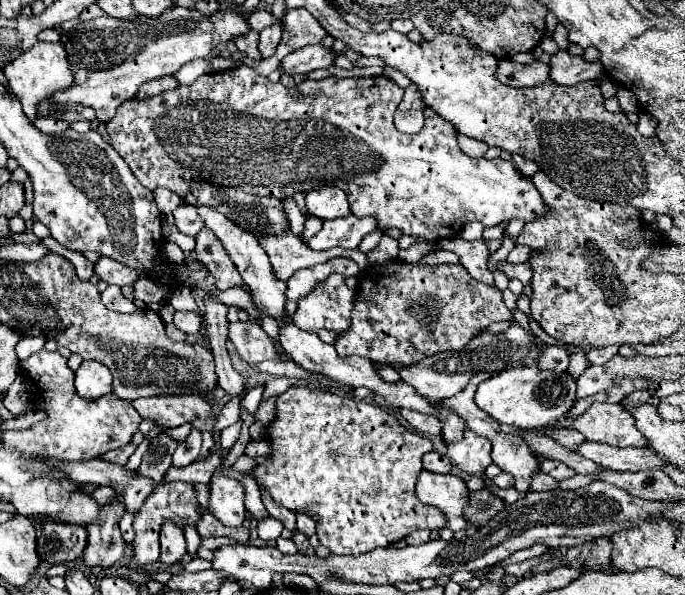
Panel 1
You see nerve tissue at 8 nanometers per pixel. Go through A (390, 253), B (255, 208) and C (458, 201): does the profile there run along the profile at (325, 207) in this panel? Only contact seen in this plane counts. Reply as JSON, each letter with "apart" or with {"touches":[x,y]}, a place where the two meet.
{"A":"apart","B":"apart","C":{"touches":[337,187]}}

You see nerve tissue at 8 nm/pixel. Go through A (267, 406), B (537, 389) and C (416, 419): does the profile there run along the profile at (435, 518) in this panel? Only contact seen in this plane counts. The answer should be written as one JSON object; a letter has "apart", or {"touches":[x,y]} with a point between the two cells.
{"A":{"touches":[273,412]},"B":"apart","C":{"touches":[421,434]}}

